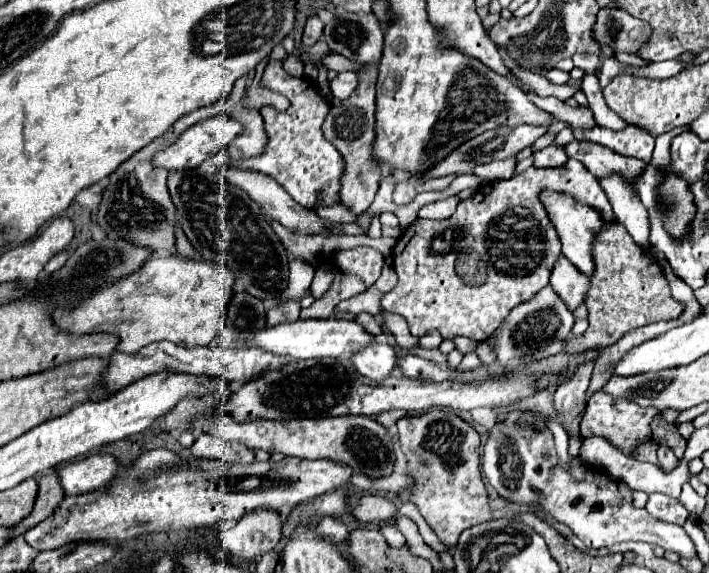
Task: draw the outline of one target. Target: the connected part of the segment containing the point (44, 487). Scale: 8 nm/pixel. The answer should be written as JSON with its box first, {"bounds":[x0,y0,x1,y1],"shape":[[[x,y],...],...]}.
{"bounds":[11,472,65,538],"shape":[[[49,472],[47,476],[43,476],[39,482],[39,492],[37,492],[37,500],[35,500],[31,516],[27,516],[25,520],[21,520],[19,524],[15,524],[11,528],[11,538],[25,534],[29,528],[33,528],[41,520],[45,520],[55,510],[55,506],[63,500],[63,496],[65,494],[63,494],[63,488],[57,480],[57,472]]]}

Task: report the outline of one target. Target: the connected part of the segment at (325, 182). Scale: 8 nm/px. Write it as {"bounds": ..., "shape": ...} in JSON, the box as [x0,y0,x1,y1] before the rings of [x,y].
{"bounds":[225,60,343,208],"shape":[[[281,60],[269,62],[261,84],[265,88],[271,88],[287,96],[291,102],[289,110],[277,112],[275,108],[269,108],[269,106],[261,108],[261,116],[265,120],[265,134],[267,134],[265,152],[249,160],[227,158],[225,164],[229,168],[253,170],[253,172],[261,172],[273,178],[277,184],[281,184],[289,192],[289,196],[293,196],[295,202],[299,202],[305,208],[333,206],[339,202],[339,188],[341,188],[339,178],[343,174],[343,158],[337,152],[337,148],[329,140],[323,138],[323,132],[321,132],[321,124],[325,116],[329,114],[331,106],[321,100],[313,82],[305,78],[289,76],[281,64],[283,64]]]}

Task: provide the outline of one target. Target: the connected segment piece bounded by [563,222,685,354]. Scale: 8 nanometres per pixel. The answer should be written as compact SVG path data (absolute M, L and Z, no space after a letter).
M611 222L601 226L601 232L597 232L597 236L593 238L593 259L595 272L585 294L585 304L589 310L589 328L581 336L565 338L565 354L611 346L623 334L635 328L659 320L675 320L683 314L685 306L673 300L669 282L663 276L657 260L653 260L653 256L645 256L645 250L633 242L623 224Z

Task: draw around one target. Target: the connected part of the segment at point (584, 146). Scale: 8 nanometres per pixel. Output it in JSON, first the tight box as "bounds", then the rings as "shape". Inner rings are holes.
{"bounds":[565,142,645,184],"shape":[[[571,142],[565,148],[565,152],[569,158],[583,162],[591,170],[591,174],[595,174],[597,178],[617,174],[617,176],[625,176],[633,184],[637,180],[637,176],[641,172],[645,172],[645,164],[641,160],[621,156],[601,144],[595,146],[589,142]]]}

